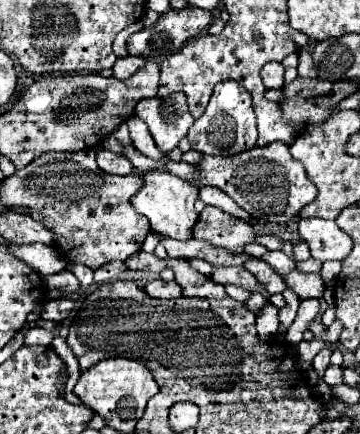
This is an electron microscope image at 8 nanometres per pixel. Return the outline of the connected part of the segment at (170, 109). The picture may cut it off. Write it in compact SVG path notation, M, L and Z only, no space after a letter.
M184 93L170 95L168 103L160 97L142 99L138 101L134 115L148 125L150 135L162 153L178 147L180 139L184 139L188 129L194 125Z

